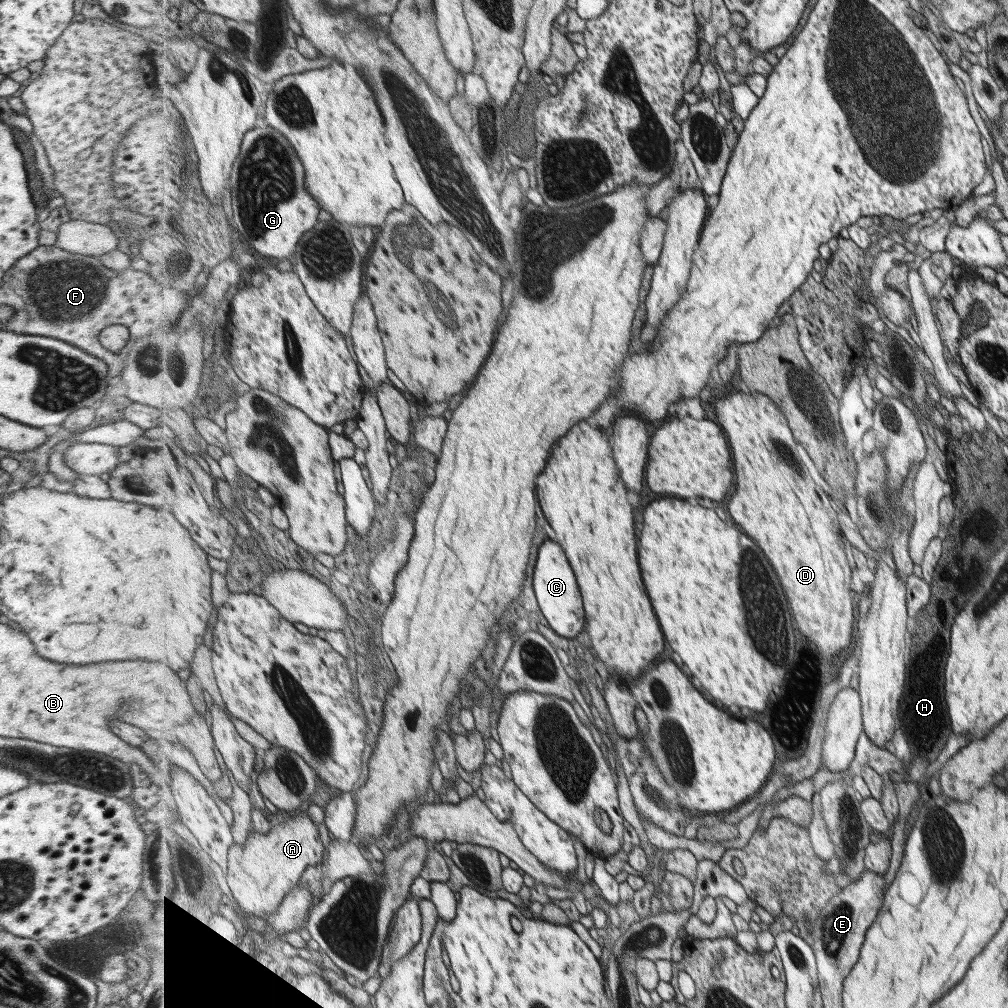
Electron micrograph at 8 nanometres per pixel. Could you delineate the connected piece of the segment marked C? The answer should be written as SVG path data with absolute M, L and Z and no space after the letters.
M545 539L540 546L539 561L535 565L533 589L540 611L558 635L571 639L585 630L586 616L582 590L579 590L574 568L571 568L565 550L559 546L557 541Z

